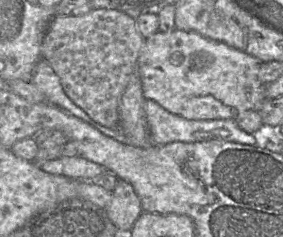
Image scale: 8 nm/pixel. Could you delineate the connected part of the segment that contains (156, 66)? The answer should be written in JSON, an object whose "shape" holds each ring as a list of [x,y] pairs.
{"shape":[[[174,29],[152,34],[144,40],[138,56],[137,72],[145,99],[153,100],[170,113],[187,120],[234,120],[249,110],[259,111],[266,100],[266,90],[258,76],[261,61],[222,42],[196,32]]]}

